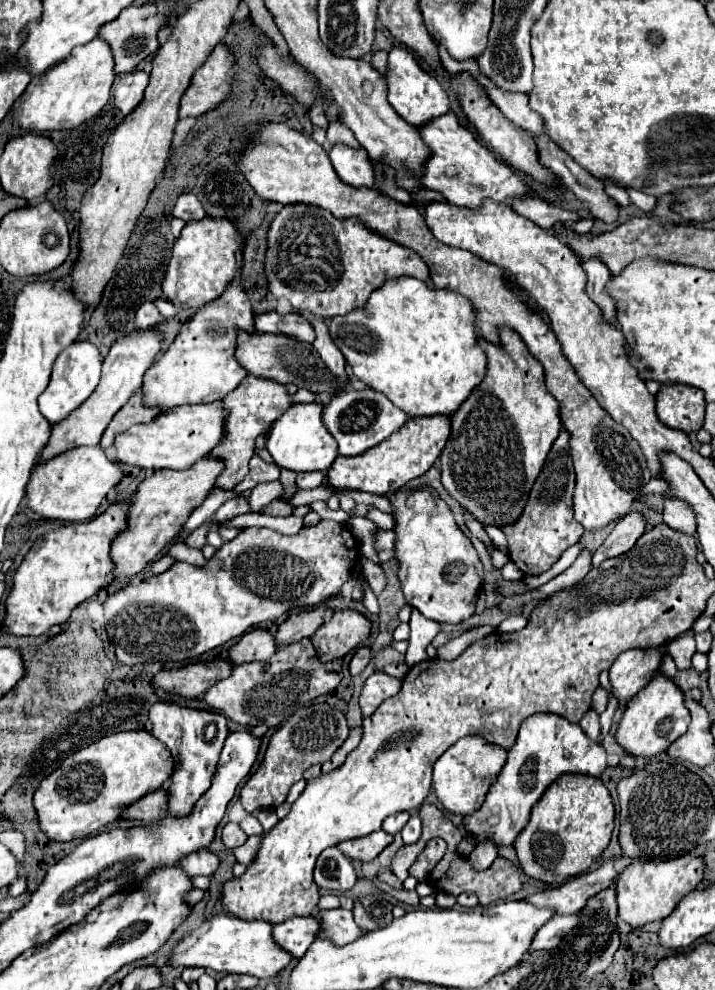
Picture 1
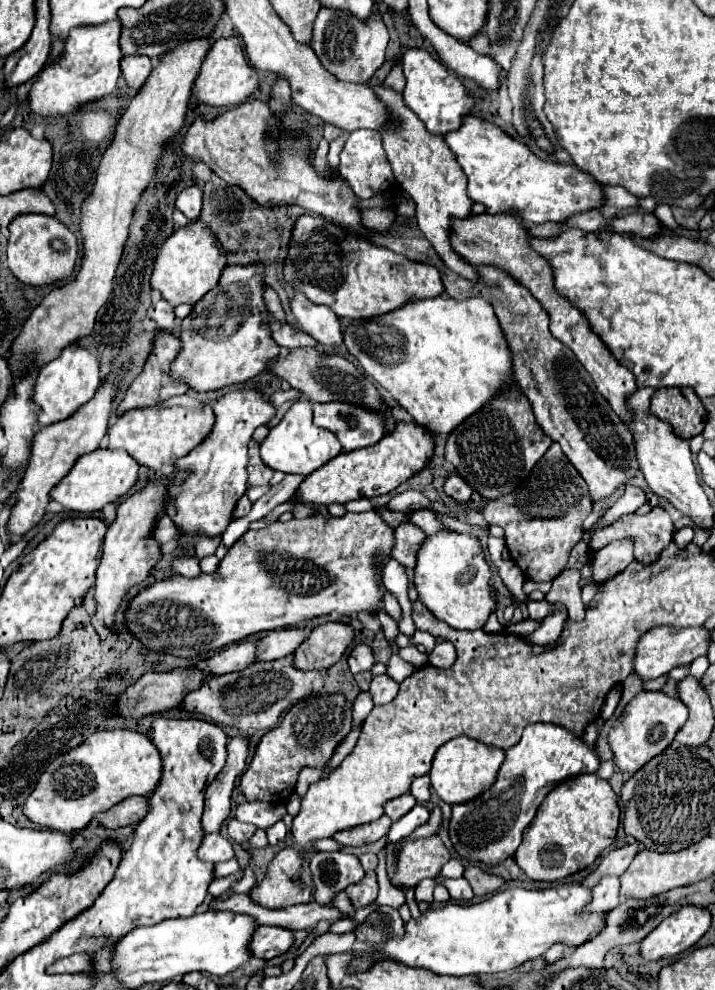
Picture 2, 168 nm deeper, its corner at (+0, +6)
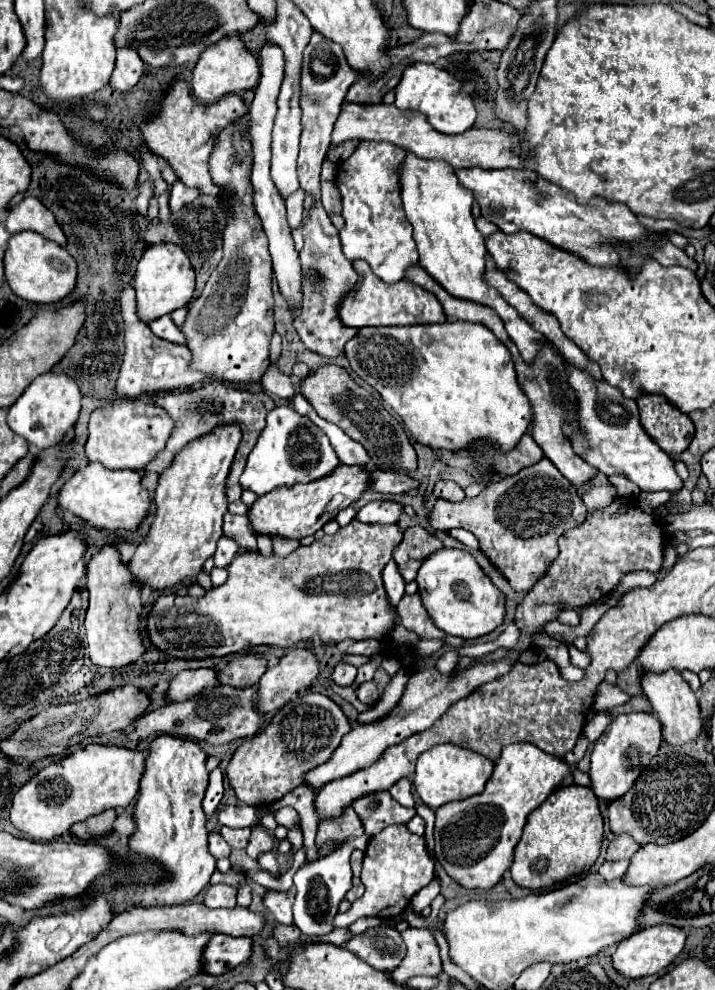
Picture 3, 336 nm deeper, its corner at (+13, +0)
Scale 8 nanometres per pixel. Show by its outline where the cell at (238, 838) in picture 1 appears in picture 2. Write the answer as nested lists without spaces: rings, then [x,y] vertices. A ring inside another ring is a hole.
[[[230,819],[230,823],[228,823],[228,835],[230,835],[234,841],[238,841],[238,843],[248,841],[248,839],[254,835],[254,831],[256,831],[254,825],[240,823],[238,819]]]

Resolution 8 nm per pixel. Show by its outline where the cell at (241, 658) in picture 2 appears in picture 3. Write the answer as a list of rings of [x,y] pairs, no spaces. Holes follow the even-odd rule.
[[[189,669],[189,671],[181,671],[171,681],[169,699],[171,701],[191,699],[193,695],[197,695],[203,689],[209,689],[213,685],[217,685],[217,671],[215,669]]]

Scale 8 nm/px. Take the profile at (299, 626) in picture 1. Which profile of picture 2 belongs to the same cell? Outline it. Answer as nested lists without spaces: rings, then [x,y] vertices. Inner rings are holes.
[[[282,629],[268,633],[256,643],[256,661],[276,661],[286,655],[292,655],[294,649],[302,643],[304,629]]]

